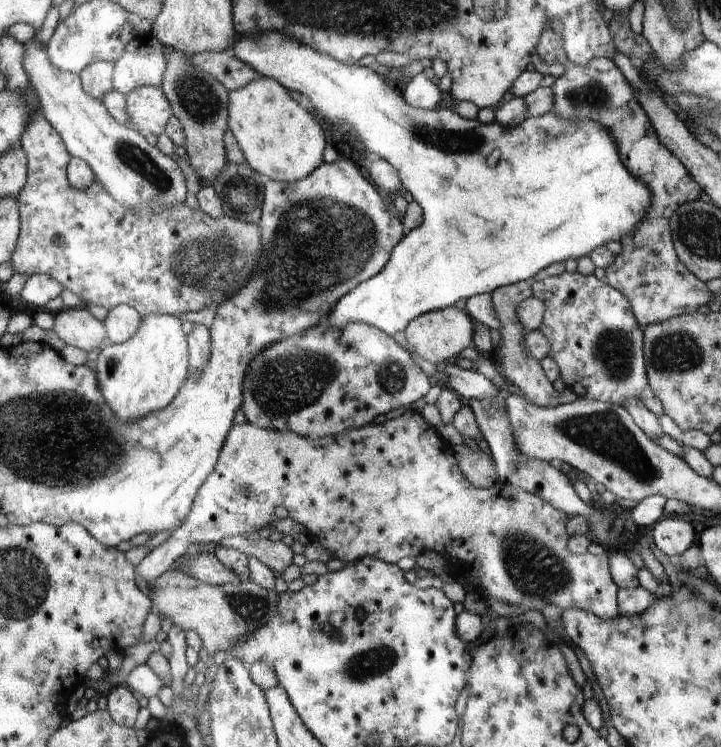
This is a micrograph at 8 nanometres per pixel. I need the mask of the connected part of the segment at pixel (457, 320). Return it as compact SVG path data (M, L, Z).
M450 306L450 308L436 310L414 318L405 330L405 338L408 348L416 354L432 364L440 364L442 360L450 360L470 346L472 330L474 330L472 320L468 324L468 316L456 306Z

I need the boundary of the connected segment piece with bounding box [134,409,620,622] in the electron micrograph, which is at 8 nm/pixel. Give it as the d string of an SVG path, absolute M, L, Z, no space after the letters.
M410 409L400 418L384 420L384 424L370 424L340 436L316 440L300 438L292 432L264 430L248 422L234 425L216 469L193 502L188 520L134 568L138 577L151 585L172 568L190 544L212 542L218 546L226 537L246 537L272 526L276 522L276 508L284 506L288 517L306 528L310 540L330 550L333 559L352 563L372 557L397 564L406 556L417 558L424 554L426 546L442 556L444 546L446 555L460 562L464 566L464 574L482 586L486 590L485 597L491 600L518 606L525 613L530 609L540 611L552 604L561 610L584 609L598 618L610 622L617 620L620 616L620 604L616 604L618 588L610 578L612 568L608 566L608 552L601 556L594 556L588 551L573 554L568 548L568 515L550 506L550 502L544 502L540 496L499 480L490 488L471 486L453 456L453 445L439 434L434 434L435 428L426 424L420 413Z

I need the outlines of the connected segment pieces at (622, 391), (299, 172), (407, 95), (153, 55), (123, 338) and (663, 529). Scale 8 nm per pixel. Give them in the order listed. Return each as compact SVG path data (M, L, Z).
M564 272L560 276L544 278L544 280L534 281L532 283L533 297L542 300L544 304L544 313L542 314L542 325L539 327L539 331L544 334L544 338L548 340L550 348L548 348L548 354L546 357L552 358L560 370L560 378L563 380L564 384L568 389L570 389L574 394L576 394L579 399L596 400L599 402L606 402L616 405L625 405L626 402L634 402L632 396L640 396L642 388L646 386L646 372L648 371L648 366L644 366L645 356L642 356L642 330L638 326L637 318L633 314L633 306L620 291L615 290L612 286L606 282L605 279L596 278L594 275L582 275L576 272Z
M262 77L252 80L244 88L230 92L230 133L238 142L244 160L248 166L261 177L276 182L298 182L309 177L322 166L324 154L324 134L320 124L292 100L288 89L276 82L275 79Z
M423 72L410 80L402 95L410 106L422 110L436 110L442 98L439 86L428 80Z
M150 34L134 36L113 70L113 90L128 94L142 86L162 86L166 70L164 46Z
M122 304L109 310L106 328L109 332L109 343L124 344L137 335L145 320L140 312L132 306Z
M662 517L649 532L654 544L666 556L678 556L690 549L694 542L694 528L686 520Z

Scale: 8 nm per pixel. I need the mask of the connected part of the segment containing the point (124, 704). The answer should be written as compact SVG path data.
M124 685L111 689L106 696L108 700L107 711L114 720L121 726L133 728L141 709L139 700Z

